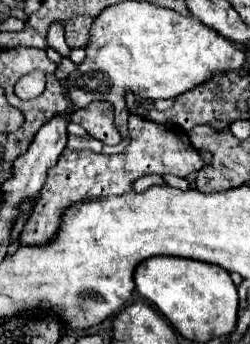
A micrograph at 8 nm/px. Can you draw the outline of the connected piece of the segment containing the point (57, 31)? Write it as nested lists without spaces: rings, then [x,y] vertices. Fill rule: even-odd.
[[[56,22],[48,28],[48,34],[46,34],[46,40],[48,44],[58,52],[62,57],[69,57],[70,48],[64,42],[64,22]]]

